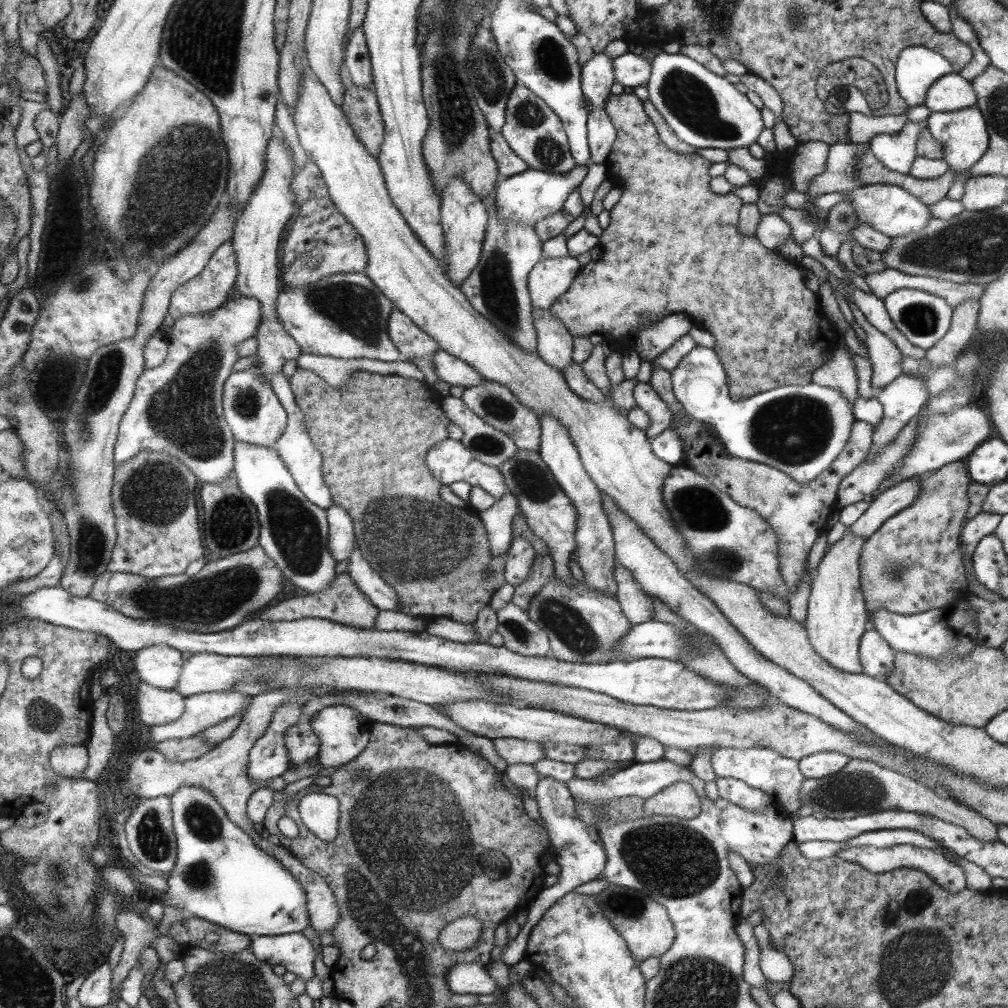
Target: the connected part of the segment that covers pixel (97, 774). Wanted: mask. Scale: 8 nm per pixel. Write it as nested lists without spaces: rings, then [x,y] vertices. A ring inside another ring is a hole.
[[[109,686],[95,702],[92,712],[92,727],[87,744],[90,752],[90,763],[81,779],[94,781],[101,778],[101,774],[107,770],[107,766],[113,758],[115,735],[107,715],[110,708],[109,696],[112,696],[111,690]]]

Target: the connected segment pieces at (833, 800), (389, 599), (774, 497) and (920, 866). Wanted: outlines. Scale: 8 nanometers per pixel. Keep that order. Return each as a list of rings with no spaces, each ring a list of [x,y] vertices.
[[[860,758],[849,759],[848,763],[835,774],[821,779],[805,779],[801,784],[799,806],[807,807],[811,812],[821,813],[823,821],[839,822],[882,811],[929,814],[938,820],[961,826],[973,838],[984,840],[983,842],[999,842],[997,828],[991,821],[957,804],[956,801],[940,797],[908,776]]]
[[[356,545],[351,554],[346,558],[347,571],[357,589],[365,595],[370,603],[378,610],[398,610],[398,596],[382,578],[371,570],[369,563],[362,557]]]
[[[651,362],[651,364],[651,377],[647,384],[672,412],[669,429],[677,433],[681,440],[682,461],[686,462],[685,466],[704,476],[721,492],[728,493],[729,498],[739,506],[753,509],[756,513],[760,513],[765,521],[768,521],[768,525],[779,540],[781,580],[784,581],[785,588],[791,594],[797,590],[801,580],[805,578],[807,558],[812,544],[825,529],[829,516],[836,510],[840,480],[866,460],[869,448],[872,447],[873,428],[861,421],[853,422],[848,442],[833,463],[825,471],[821,471],[815,479],[811,479],[805,484],[799,484],[780,469],[759,464],[757,461],[733,457],[728,450],[725,450],[721,440],[713,438],[712,434],[708,432],[707,424],[704,424],[703,421],[695,420],[687,414],[684,418],[680,418],[682,408],[680,401],[672,392],[671,372],[659,368],[655,362]]]
[[[898,845],[889,849],[861,846],[839,850],[834,856],[839,857],[839,859],[845,862],[858,864],[873,874],[890,872],[896,868],[912,868],[913,870],[920,870],[921,872],[924,872],[931,881],[935,882],[937,886],[940,886],[947,892],[961,892],[961,890],[966,888],[966,878],[963,869],[959,865],[956,865],[953,860],[945,858],[940,853],[925,848],[911,845]]]

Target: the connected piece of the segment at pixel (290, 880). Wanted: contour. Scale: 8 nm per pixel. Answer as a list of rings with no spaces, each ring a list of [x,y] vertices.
[[[195,786],[177,788],[168,797],[172,804],[172,828],[176,836],[176,864],[168,872],[164,904],[180,908],[188,916],[196,916],[231,932],[247,936],[279,936],[301,933],[309,926],[308,910],[305,910],[305,891],[296,879],[275,858],[257,848],[252,837],[229,821],[216,798]]]

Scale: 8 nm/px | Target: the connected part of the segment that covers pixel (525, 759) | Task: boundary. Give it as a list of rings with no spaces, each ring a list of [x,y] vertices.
[[[495,738],[492,739],[495,752],[506,762],[507,765],[513,763],[535,764],[538,760],[546,758],[545,751],[541,743],[529,742],[515,738]]]

